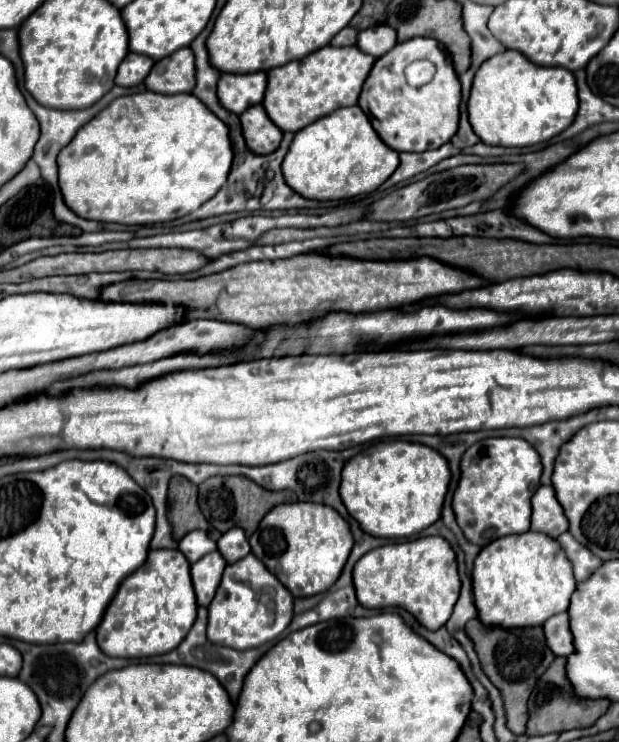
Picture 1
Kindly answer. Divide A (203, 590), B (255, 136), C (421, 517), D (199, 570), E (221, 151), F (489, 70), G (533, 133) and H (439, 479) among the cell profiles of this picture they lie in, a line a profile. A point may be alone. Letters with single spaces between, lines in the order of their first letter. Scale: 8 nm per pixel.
A D
B
C H
E
F G

